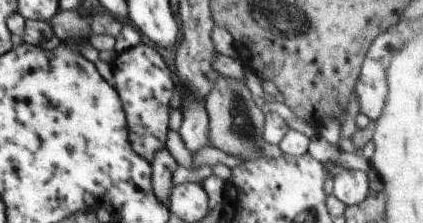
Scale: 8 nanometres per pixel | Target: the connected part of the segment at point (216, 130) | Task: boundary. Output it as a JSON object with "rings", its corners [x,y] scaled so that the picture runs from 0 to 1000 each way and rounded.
{"rings":[[[522,341],[508,390],[485,439],[485,489],[494,534],[494,655],[532,682],[532,695],[565,704],[572,722],[617,713],[626,700],[619,659],[629,646],[622,623],[626,578],[626,511],[603,466],[600,430],[579,372]]]}

